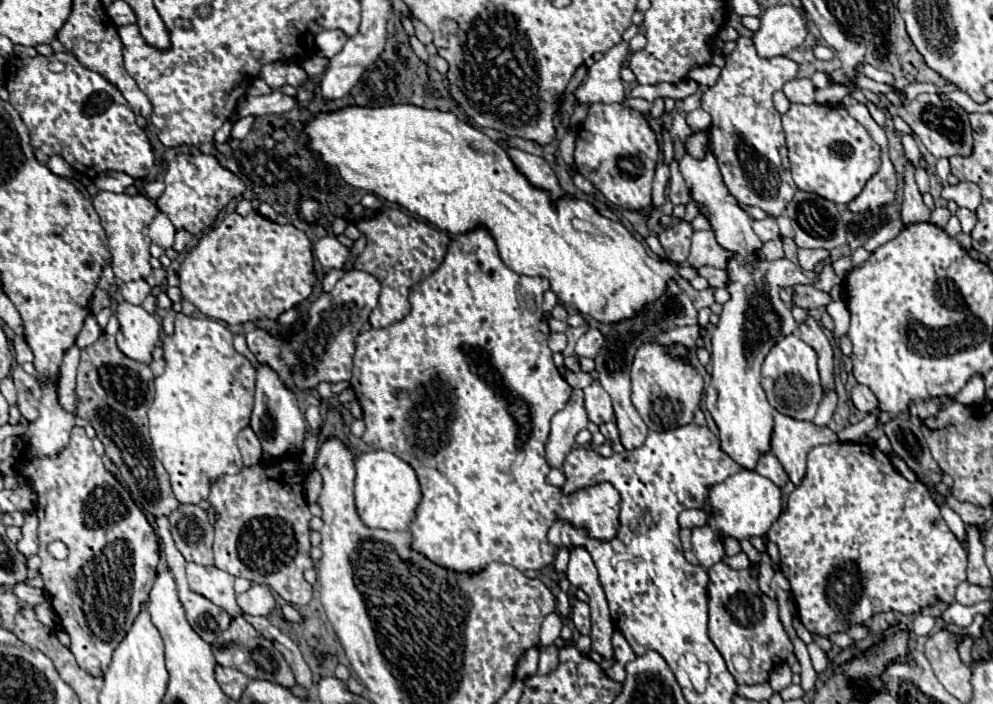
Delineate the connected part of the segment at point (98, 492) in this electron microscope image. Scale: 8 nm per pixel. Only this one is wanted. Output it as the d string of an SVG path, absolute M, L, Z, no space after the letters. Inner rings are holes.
M80 426L72 428L70 442L58 456L34 458L26 454L24 460L18 464L18 470L30 482L32 490L38 494L38 556L42 560L40 576L44 580L46 596L52 608L56 610L62 628L70 636L70 652L74 654L78 666L88 674L102 678L108 670L114 648L130 630L134 618L140 612L140 606L148 600L148 592L156 580L160 544L154 534L154 528L146 520L144 512L130 498L130 492L116 480L114 474L110 474L104 468L102 458L92 448L92 440ZM56 538L62 540L70 550L66 560L54 560L46 552L46 544L50 544Z

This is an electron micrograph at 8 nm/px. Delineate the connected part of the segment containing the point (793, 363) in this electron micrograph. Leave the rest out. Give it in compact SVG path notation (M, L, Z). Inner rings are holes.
M796 334L784 336L766 356L762 364L762 388L766 390L768 402L782 414L796 420L814 420L818 404L824 396L818 374L818 356L816 352L802 342Z

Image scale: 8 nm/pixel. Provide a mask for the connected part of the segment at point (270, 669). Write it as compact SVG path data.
M242 616L234 618L232 624L228 626L228 630L224 630L212 644L216 662L222 666L230 666L240 670L242 674L246 674L248 678L258 678L258 680L272 680L278 682L282 686L296 686L296 678L290 670L290 666L286 664L284 656L274 648L274 644L270 640L266 640L260 632L256 632Z

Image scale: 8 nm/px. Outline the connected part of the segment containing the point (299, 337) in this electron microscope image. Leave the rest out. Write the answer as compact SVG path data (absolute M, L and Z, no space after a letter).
M352 268L344 274L344 278L340 278L336 282L332 292L322 292L310 304L304 328L296 328L296 330L292 328L286 336L272 336L270 332L266 332L262 328L254 328L252 332L246 334L248 348L256 356L258 364L268 364L268 368L272 368L280 376L282 384L292 392L312 390L320 382L336 384L336 382L342 382L342 380L350 380L350 376L352 376L352 356L354 356L354 338L358 336L360 328L368 320L372 308L378 304L378 296L380 296L378 280L368 272L360 272L360 270Z

